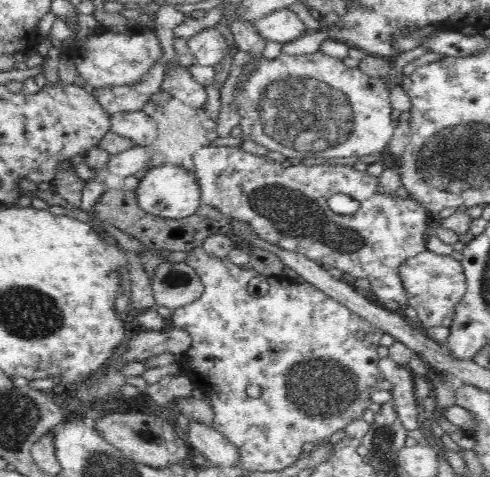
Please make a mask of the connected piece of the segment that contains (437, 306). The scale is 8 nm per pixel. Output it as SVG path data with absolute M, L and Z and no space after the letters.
M426 250L406 260L399 269L400 279L404 283L409 306L417 312L420 322L426 327L447 326L452 324L456 304L466 292L466 279L461 262L452 256L440 256Z

